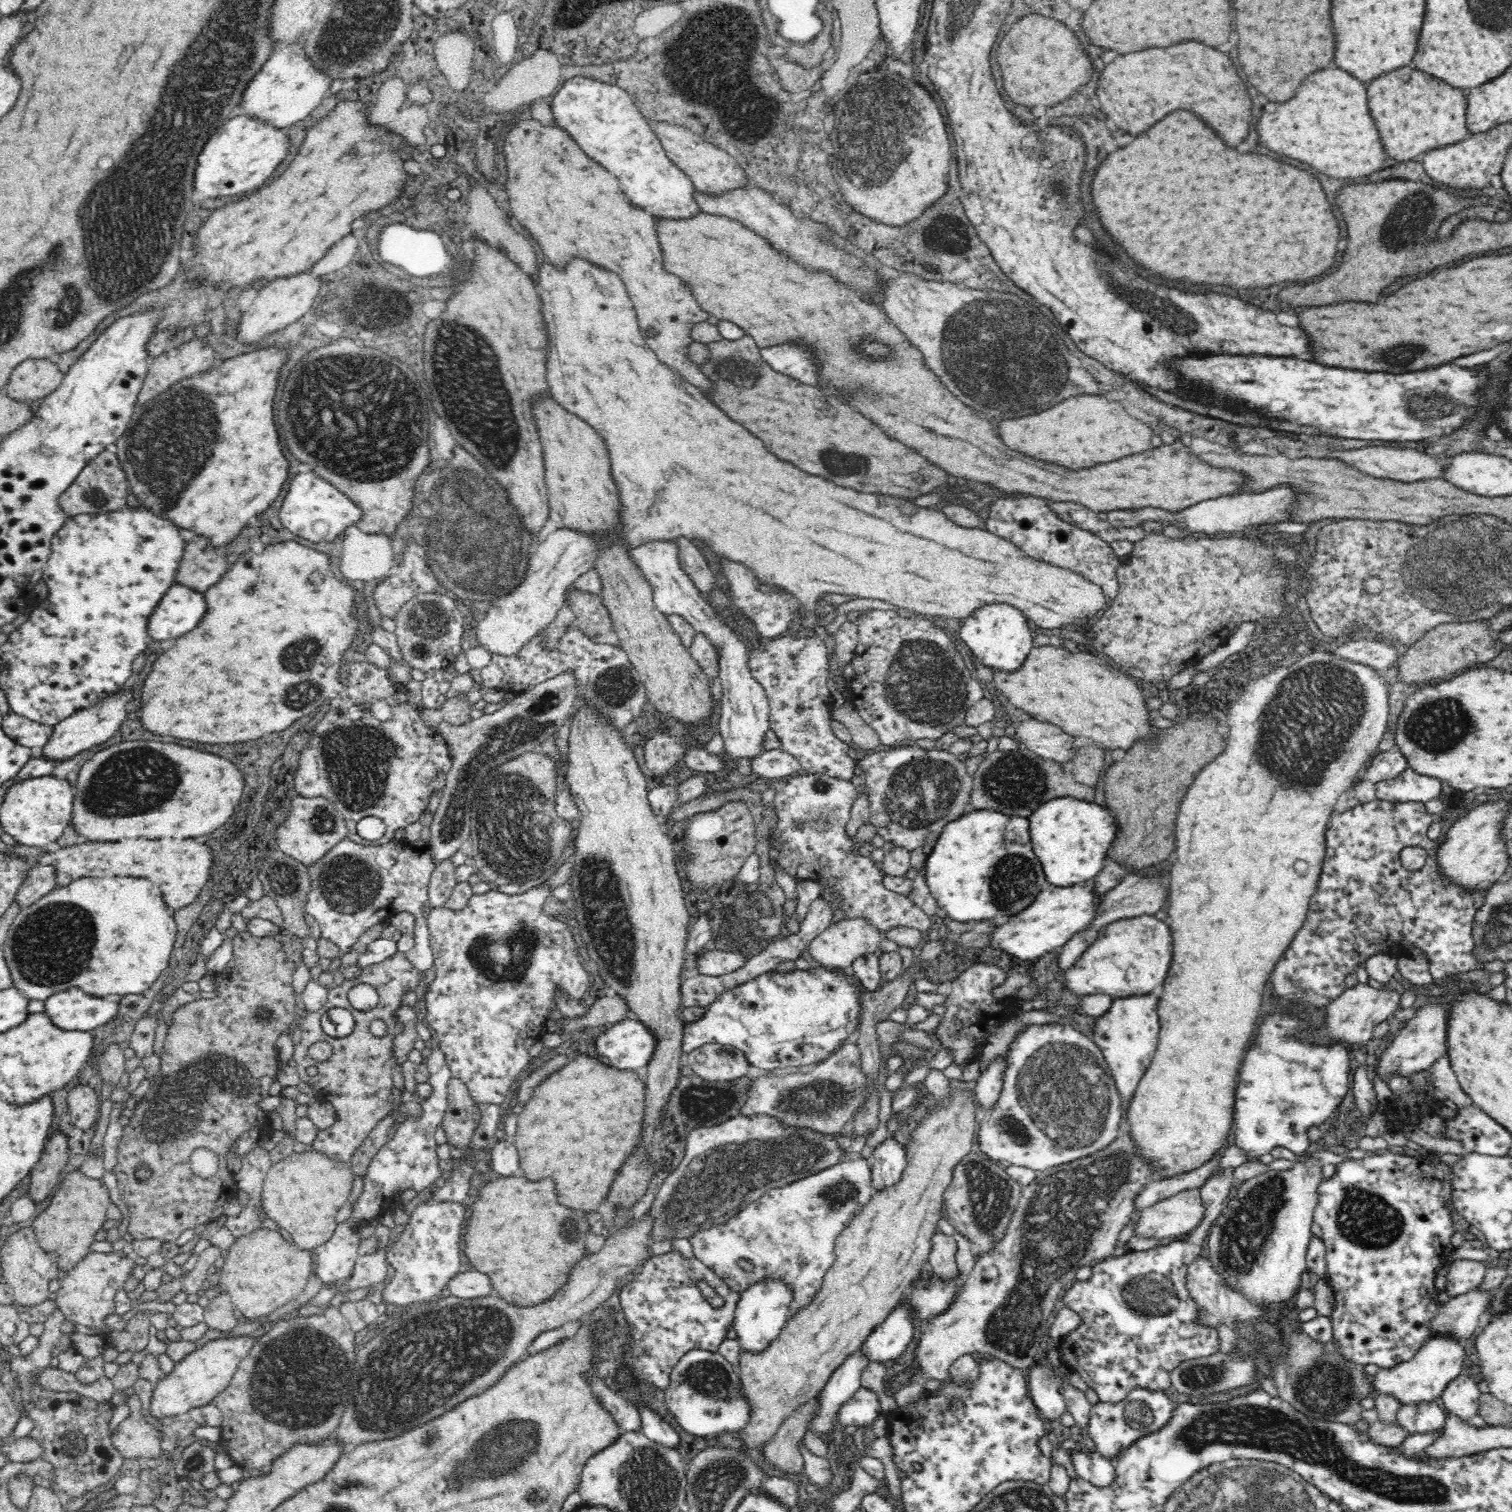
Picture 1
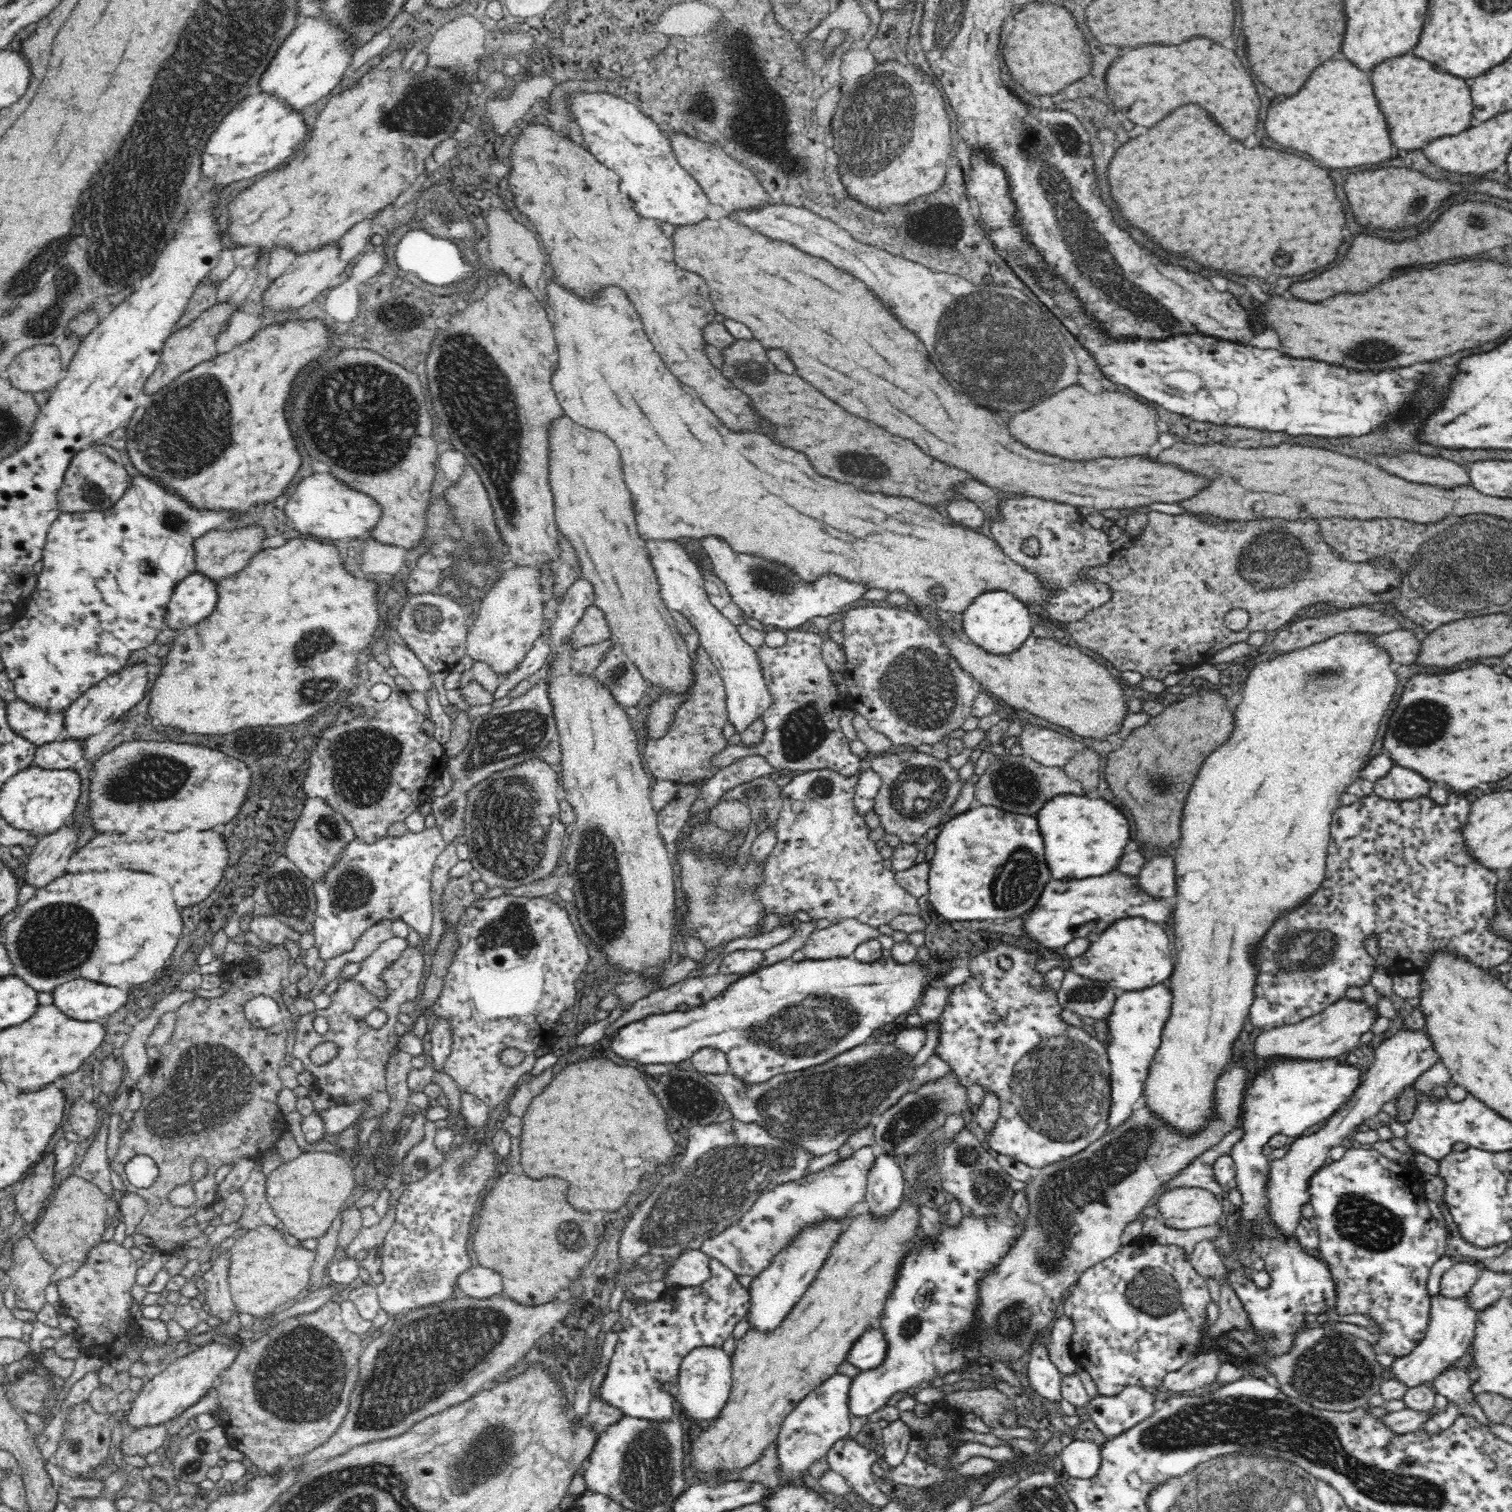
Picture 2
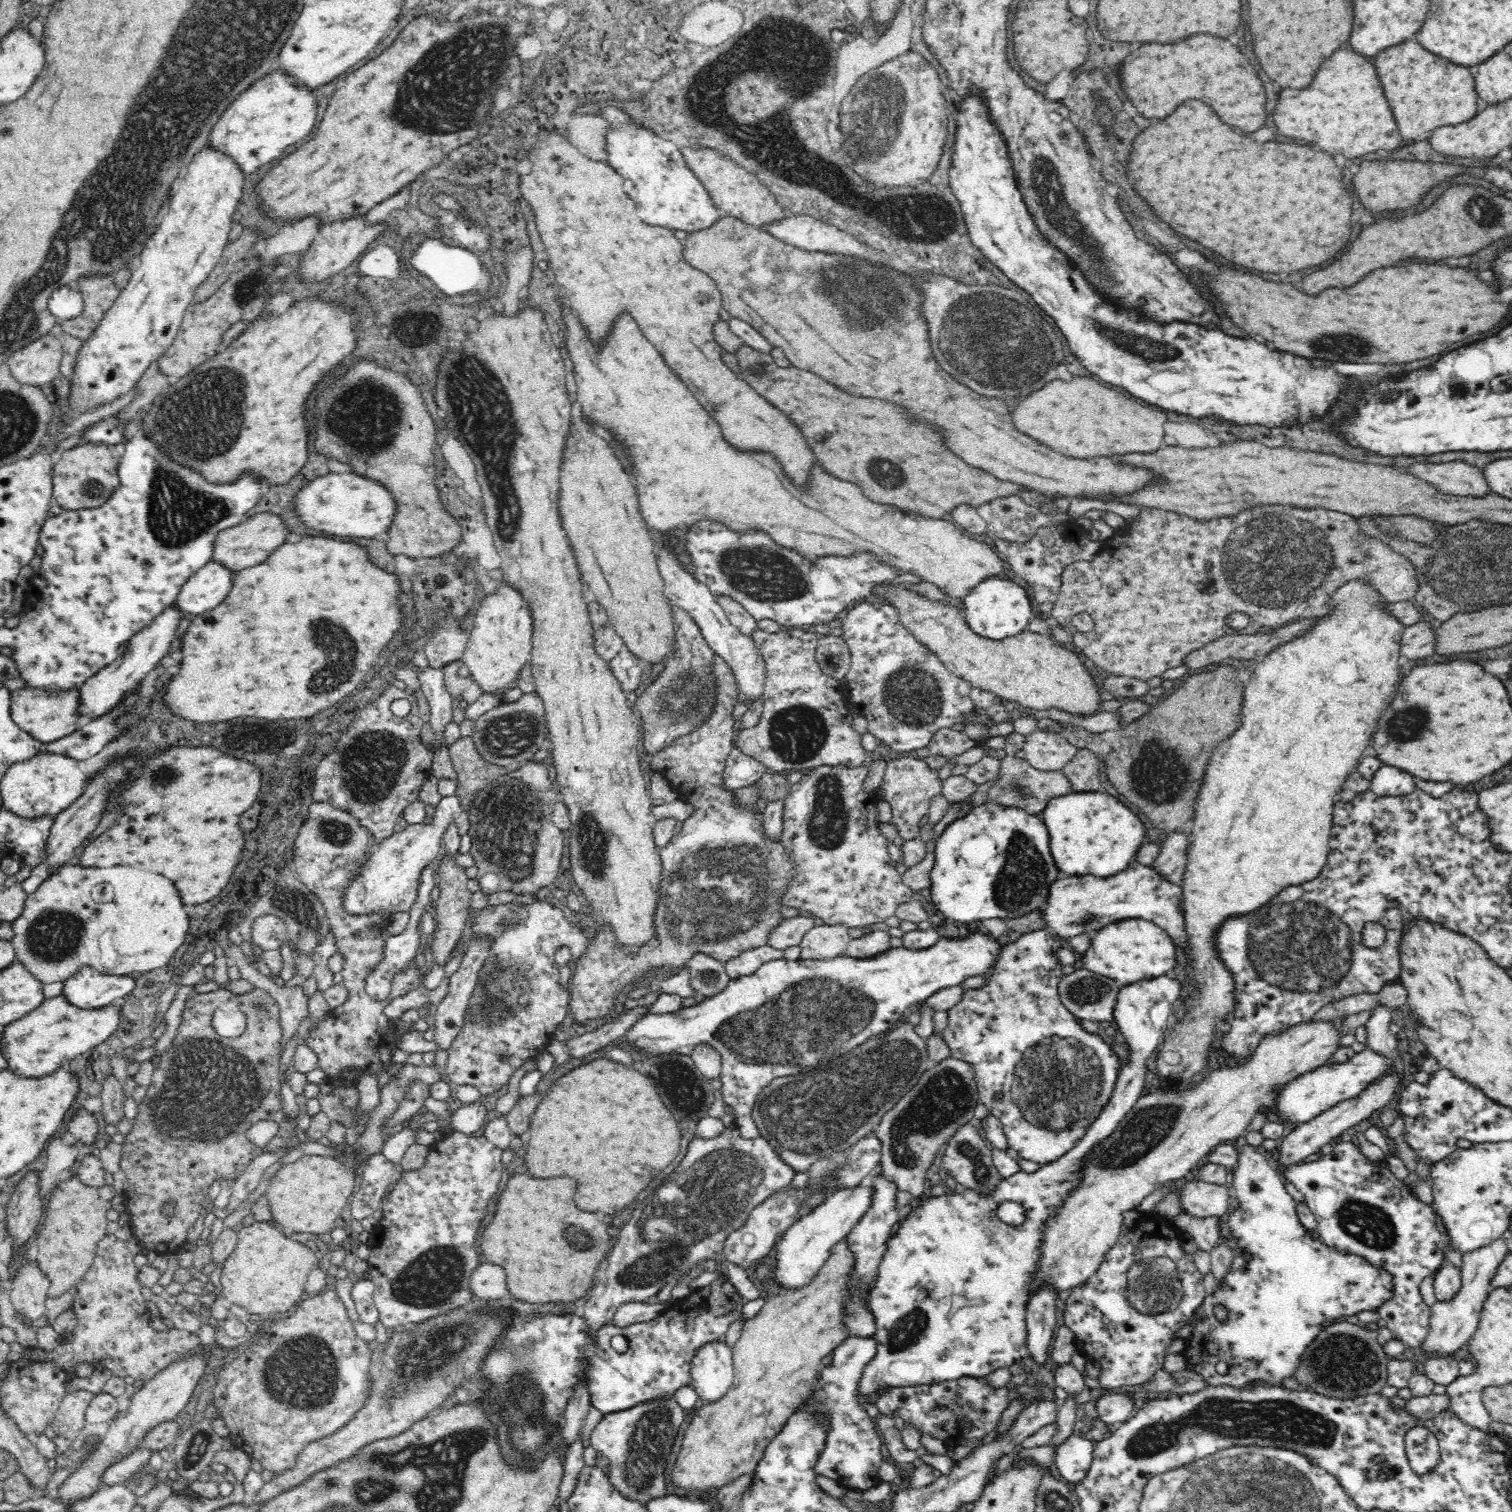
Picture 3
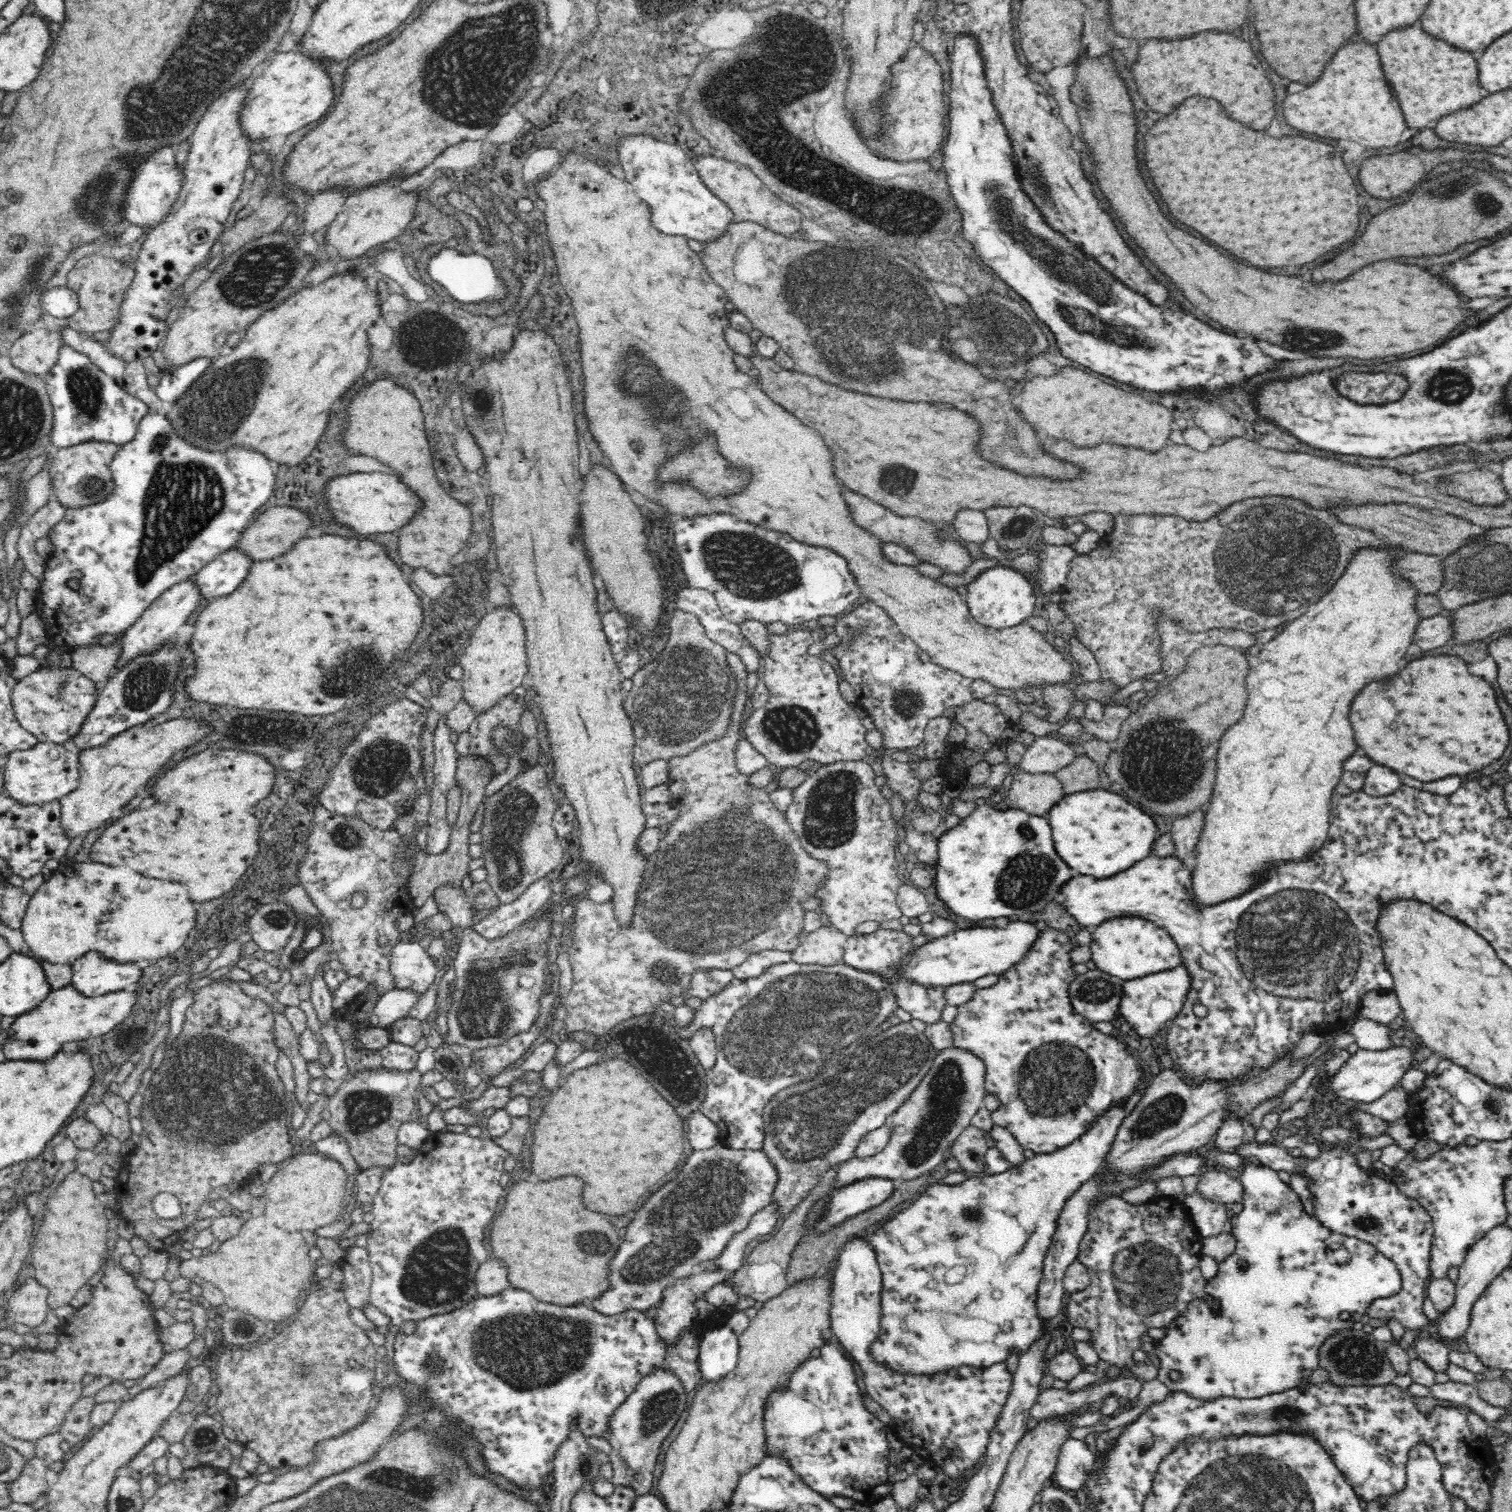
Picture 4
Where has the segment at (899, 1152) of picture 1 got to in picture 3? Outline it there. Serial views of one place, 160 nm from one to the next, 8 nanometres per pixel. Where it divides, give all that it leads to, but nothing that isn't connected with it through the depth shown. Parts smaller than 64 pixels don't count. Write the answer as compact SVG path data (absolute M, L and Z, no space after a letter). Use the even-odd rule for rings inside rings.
M876 1174L872 1177L872 1187L874 1187L872 1206L844 1238L848 1250L853 1254L853 1264L847 1274L847 1287L845 1288L843 1317L841 1319L847 1334L856 1338L873 1338L876 1334L876 1317L869 1304L871 1290L877 1280L880 1261L886 1248L885 1242L889 1239L893 1225L898 1222L896 1194L899 1190L897 1186Z

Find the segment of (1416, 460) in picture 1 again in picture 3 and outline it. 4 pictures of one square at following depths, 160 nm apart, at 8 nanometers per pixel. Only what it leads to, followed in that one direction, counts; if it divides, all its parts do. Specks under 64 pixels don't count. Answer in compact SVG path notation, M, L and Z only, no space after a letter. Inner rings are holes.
M1456 460L1448 464L1414 464L1410 472L1428 480L1447 495L1480 499L1494 493L1494 489L1486 482L1484 472L1466 462Z

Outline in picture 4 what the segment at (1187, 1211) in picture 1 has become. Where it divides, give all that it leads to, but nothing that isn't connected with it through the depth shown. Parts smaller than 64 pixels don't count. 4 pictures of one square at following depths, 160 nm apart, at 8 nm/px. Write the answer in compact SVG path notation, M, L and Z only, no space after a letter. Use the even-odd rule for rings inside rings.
M1205 1169L1199 1175L1197 1189L1210 1199L1222 1201L1222 1203L1242 1203L1244 1196L1244 1185L1242 1185L1241 1177L1232 1178L1228 1171Z

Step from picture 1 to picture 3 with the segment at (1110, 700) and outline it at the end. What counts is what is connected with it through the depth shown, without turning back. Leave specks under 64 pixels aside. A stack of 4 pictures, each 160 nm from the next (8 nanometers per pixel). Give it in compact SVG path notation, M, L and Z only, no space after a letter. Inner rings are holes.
M882 582L874 584L871 594L876 598L882 598L890 606L896 609L897 617L901 626L913 636L916 643L922 645L932 652L934 656L949 670L954 676L968 681L972 686L980 687L984 690L994 692L996 696L1010 701L1016 701L1022 706L1036 710L1057 710L1077 714L1078 716L1090 716L1101 711L1100 694L1098 687L1091 674L1087 671L1080 658L1073 651L1062 649L1058 646L1052 636L1032 631L1022 631L1018 634L1007 636L1002 640L993 640L982 636L968 625L965 612L948 604L942 600L930 600L928 596L910 590L902 582Z

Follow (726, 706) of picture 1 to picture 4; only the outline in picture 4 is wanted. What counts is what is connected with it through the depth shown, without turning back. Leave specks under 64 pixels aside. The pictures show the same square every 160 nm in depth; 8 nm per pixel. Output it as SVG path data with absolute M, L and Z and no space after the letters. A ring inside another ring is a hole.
M684 588L676 594L678 608L695 614L704 627L707 637L728 652L736 652L748 667L748 672L756 672L762 658L754 645L745 638L740 625L723 616L716 599L710 592Z

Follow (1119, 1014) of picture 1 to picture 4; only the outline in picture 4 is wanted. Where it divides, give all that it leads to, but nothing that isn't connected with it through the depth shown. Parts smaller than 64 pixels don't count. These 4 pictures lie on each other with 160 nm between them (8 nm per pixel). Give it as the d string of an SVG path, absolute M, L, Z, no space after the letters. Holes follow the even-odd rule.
M1176 966L1172 970L1128 980L1124 982L1119 1013L1138 1031L1138 1034L1144 1037L1155 1037L1158 1030L1164 1028L1168 1021L1172 1021L1182 1011L1192 990L1192 981L1191 972L1188 972L1188 968L1184 966ZM1124 1106L1112 1108L1104 1117L1101 1117L1095 1126L1087 1130L1080 1138L1073 1140L1068 1146L1054 1152L1035 1153L1033 1158L1024 1160L1020 1168L1009 1168L1004 1172L990 1176L967 1176L967 1179L958 1184L934 1184L928 1190L922 1190L920 1197L912 1205L898 1212L892 1220L880 1222L880 1226L863 1238L869 1248L874 1251L878 1267L882 1273L881 1294L881 1332L874 1344L872 1355L877 1361L909 1373L935 1373L950 1367L968 1365L976 1368L988 1368L996 1362L1006 1361L1012 1352L1022 1354L1038 1337L1043 1330L1042 1318L1038 1312L1036 1300L1039 1284L1044 1274L1044 1260L1048 1247L1052 1242L1056 1230L1056 1219L1059 1210L1063 1209L1065 1200L1096 1171L1106 1163L1112 1142L1126 1118Z

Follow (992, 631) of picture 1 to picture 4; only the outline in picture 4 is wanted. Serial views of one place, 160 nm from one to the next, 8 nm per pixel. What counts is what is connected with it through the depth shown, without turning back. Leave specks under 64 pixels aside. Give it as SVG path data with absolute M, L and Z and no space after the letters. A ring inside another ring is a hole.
M998 564L966 585L968 592L965 601L978 623L992 628L1006 628L1032 618L1036 606L1036 594L1032 586L1033 581L1030 582L1028 576L1023 573L1018 569Z

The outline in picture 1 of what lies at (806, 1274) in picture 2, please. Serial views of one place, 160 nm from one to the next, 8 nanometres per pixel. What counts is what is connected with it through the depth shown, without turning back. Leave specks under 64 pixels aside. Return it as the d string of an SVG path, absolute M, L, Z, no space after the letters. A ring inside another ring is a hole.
M766 1277L755 1282L741 1292L736 1306L734 1326L741 1351L761 1351L772 1342L784 1328L792 1313L790 1304L794 1302L794 1287L780 1277Z

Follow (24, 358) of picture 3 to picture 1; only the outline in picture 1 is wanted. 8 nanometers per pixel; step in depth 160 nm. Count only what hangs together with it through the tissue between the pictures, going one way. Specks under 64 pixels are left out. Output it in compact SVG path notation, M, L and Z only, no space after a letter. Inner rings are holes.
M36 358L20 362L6 384L6 392L12 398L31 402L48 396L61 383L64 373L55 363L55 358Z

